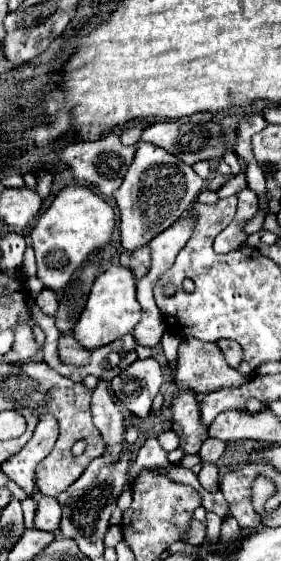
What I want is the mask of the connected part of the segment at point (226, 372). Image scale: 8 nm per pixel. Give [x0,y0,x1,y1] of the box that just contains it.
[176,338,246,394]

